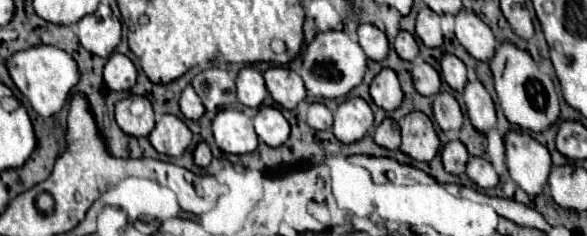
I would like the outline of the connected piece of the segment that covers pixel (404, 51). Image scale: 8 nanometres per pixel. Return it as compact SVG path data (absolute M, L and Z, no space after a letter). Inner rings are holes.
M399 31L397 39L395 39L395 51L403 61L415 63L417 55L419 55L419 45L417 45L417 41L415 41L415 37L411 33Z

